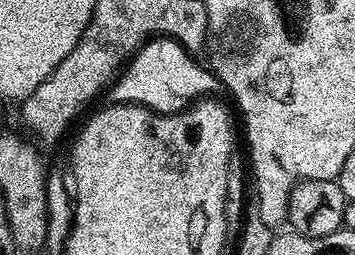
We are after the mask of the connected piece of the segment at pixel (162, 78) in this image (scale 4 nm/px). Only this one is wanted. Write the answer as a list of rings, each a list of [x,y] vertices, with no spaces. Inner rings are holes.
[[[171,36],[148,40],[128,61],[126,68],[110,85],[107,95],[110,103],[142,104],[154,112],[170,114],[182,111],[193,101],[222,91],[218,76],[206,65],[201,66]]]

